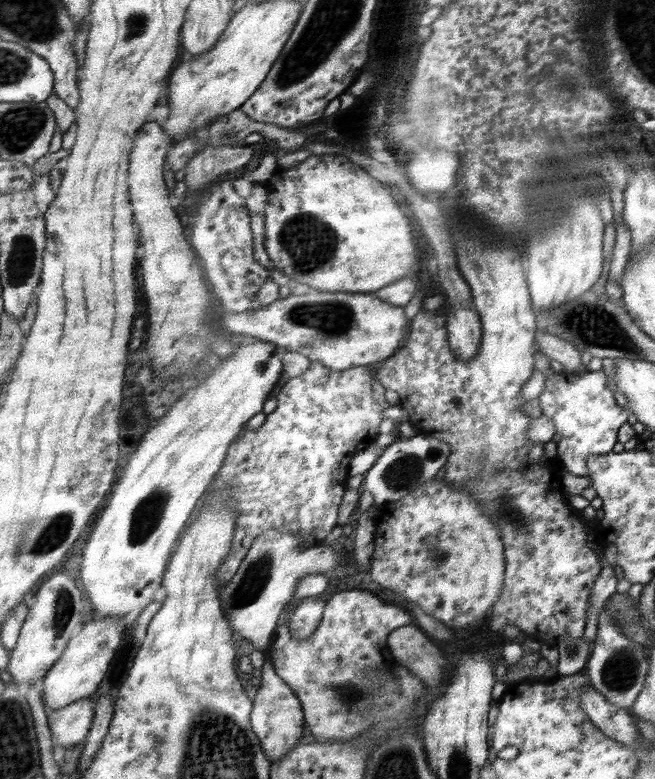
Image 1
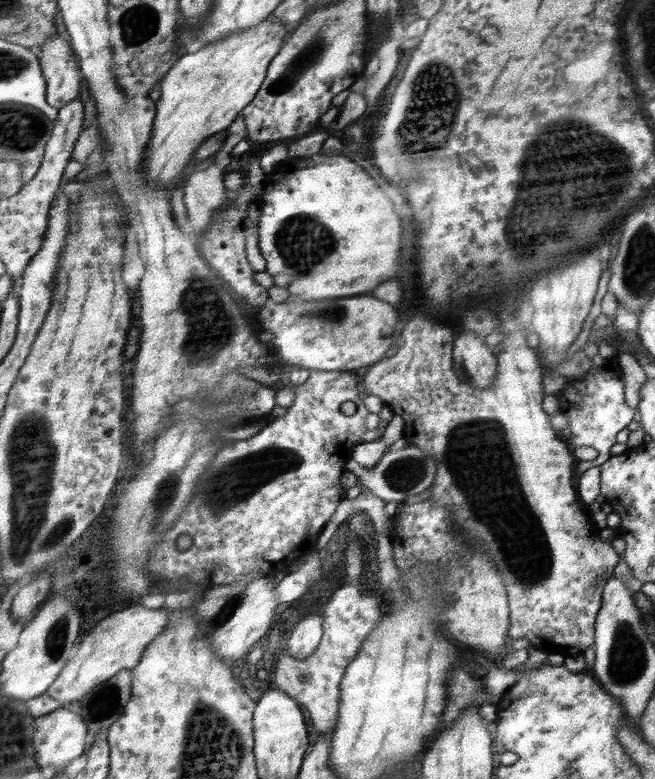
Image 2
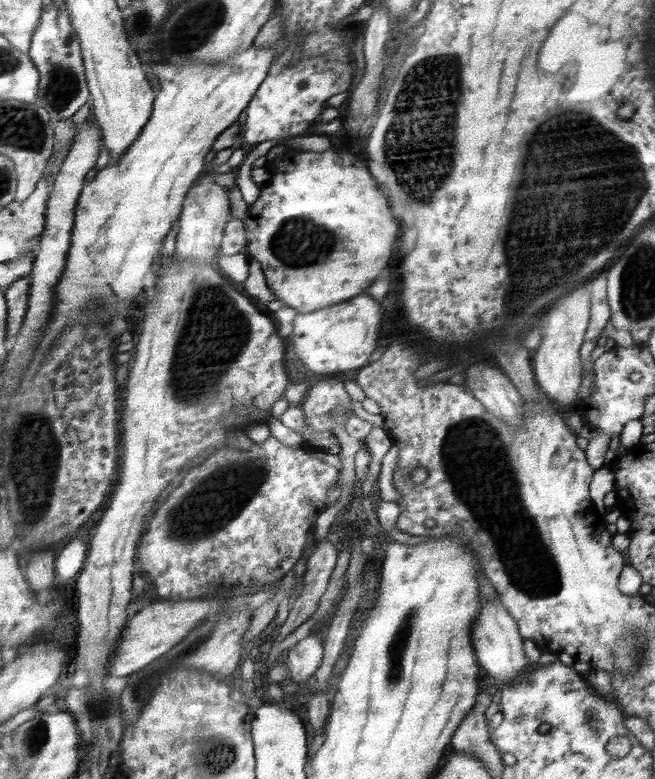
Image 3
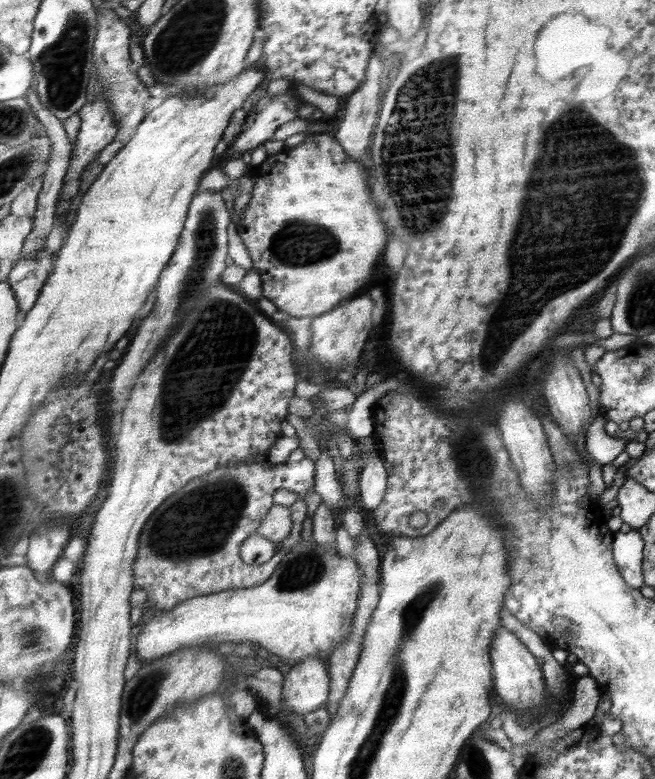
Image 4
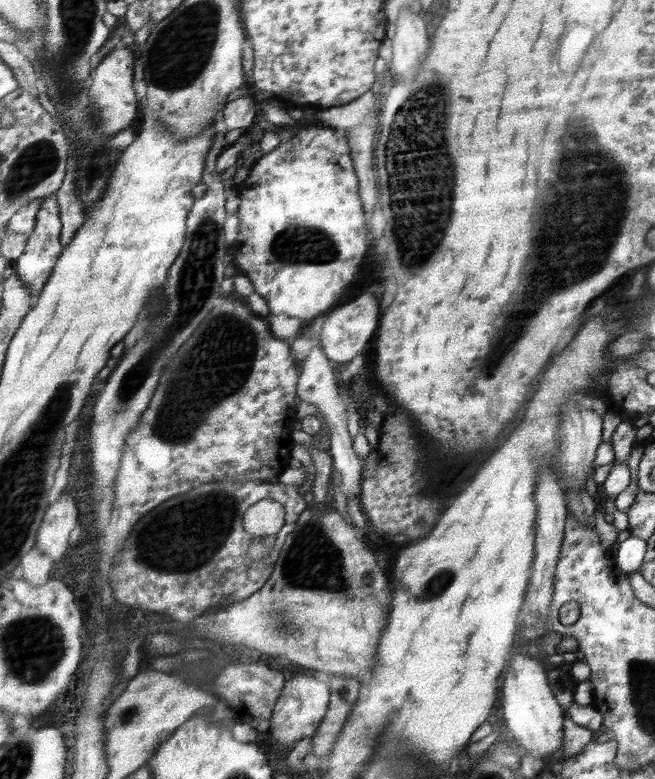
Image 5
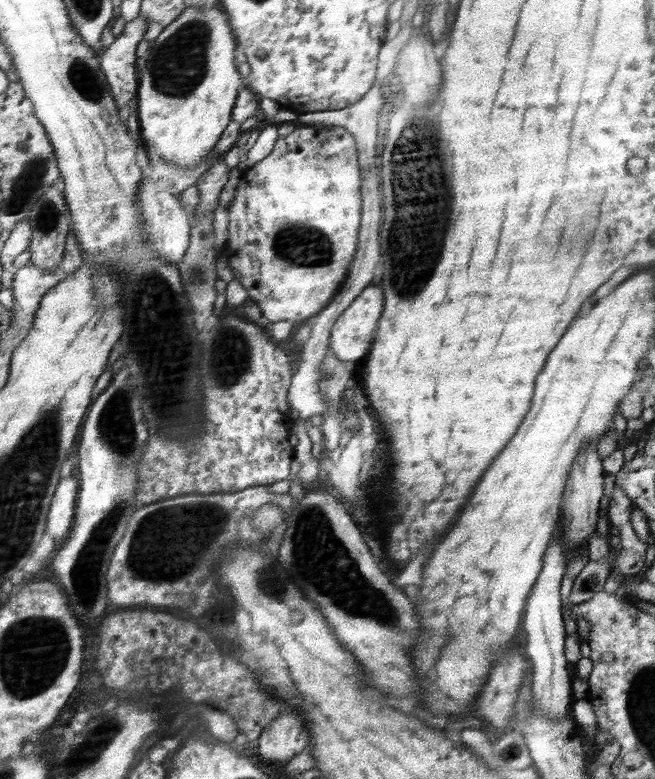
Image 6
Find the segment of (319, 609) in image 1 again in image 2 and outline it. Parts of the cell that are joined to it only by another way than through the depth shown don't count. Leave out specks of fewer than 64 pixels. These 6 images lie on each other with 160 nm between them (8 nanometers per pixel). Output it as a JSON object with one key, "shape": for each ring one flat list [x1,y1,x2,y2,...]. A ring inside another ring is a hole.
{"shape":[[318,608,316,614,306,614,306,618,294,627,286,652,291,656,299,657,299,660,305,660,319,648,322,639,323,615]]}

